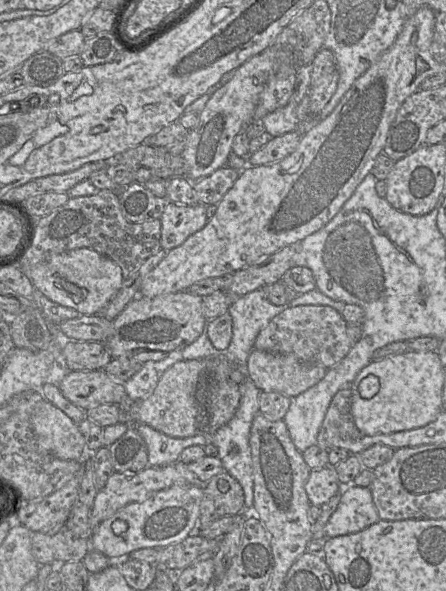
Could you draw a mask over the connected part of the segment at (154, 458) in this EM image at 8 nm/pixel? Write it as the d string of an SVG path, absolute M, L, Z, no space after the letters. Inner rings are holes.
M137 423L136 428L147 445L148 466L159 467L174 464L179 461L180 454L185 448L210 443L208 435L202 433L186 438L174 438L145 423Z

